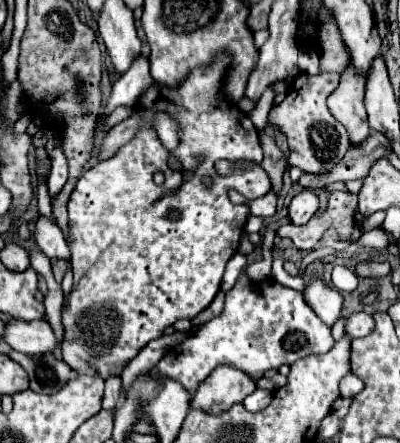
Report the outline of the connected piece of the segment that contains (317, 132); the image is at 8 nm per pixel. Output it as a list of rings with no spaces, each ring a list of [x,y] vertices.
[[[298,73],[298,75],[292,79],[292,83],[288,85],[288,89],[298,89],[296,91],[297,96],[292,98],[289,97],[288,93],[282,103],[276,105],[276,107],[272,107],[272,111],[270,111],[268,121],[280,125],[280,127],[284,129],[286,137],[288,137],[288,147],[290,147],[288,163],[300,167],[300,169],[306,171],[306,173],[328,173],[328,171],[344,157],[344,153],[346,153],[348,147],[350,147],[346,127],[332,117],[332,113],[330,113],[330,109],[328,109],[327,106],[327,98],[332,91],[338,87],[339,82],[340,75],[338,75],[338,73],[320,73],[320,75]]]

